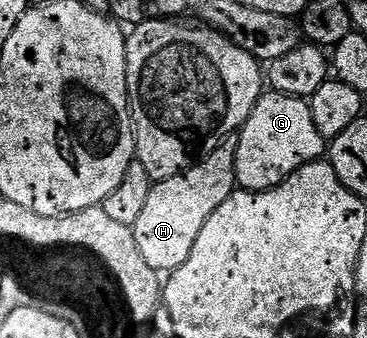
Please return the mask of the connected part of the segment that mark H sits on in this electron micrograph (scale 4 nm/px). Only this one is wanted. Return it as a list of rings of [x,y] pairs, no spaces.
[[[233,139],[214,148],[202,161],[191,163],[180,174],[157,181],[148,194],[148,202],[140,218],[133,226],[134,240],[144,259],[159,274],[179,268],[188,258],[190,247],[196,242],[196,234],[204,230],[204,222],[212,218],[216,206],[220,206],[236,191],[234,179]]]

